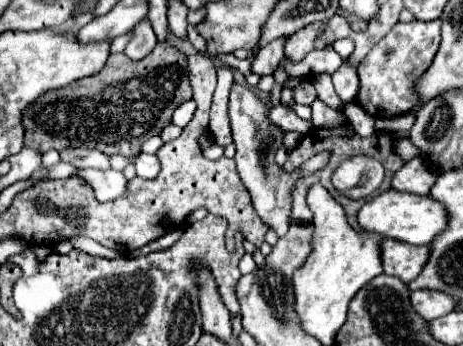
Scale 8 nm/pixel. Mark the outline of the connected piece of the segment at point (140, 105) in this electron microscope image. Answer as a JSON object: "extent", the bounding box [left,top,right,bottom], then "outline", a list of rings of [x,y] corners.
{"extent":[23,42,191,158],"outline":[[[159,42],[155,50],[139,60],[133,62],[125,54],[111,54],[107,64],[101,72],[81,78],[65,88],[51,90],[43,94],[35,104],[25,110],[23,126],[25,126],[25,146],[39,150],[41,154],[55,148],[63,150],[67,146],[83,146],[83,148],[97,148],[103,154],[121,154],[127,158],[141,154],[141,144],[151,136],[157,136],[173,116],[173,110],[191,100],[191,86],[187,78],[187,58],[175,50],[169,42]]]}

